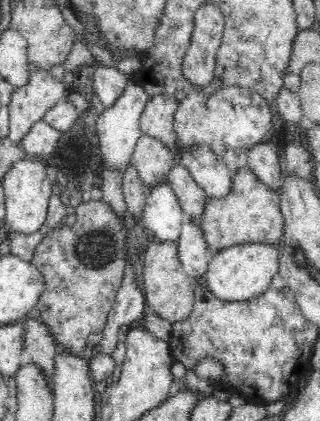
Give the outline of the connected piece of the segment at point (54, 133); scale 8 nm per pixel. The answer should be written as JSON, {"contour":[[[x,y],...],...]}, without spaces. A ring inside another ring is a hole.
{"contour":[[[37,121],[18,140],[21,150],[28,156],[47,156],[51,150],[58,146],[60,131],[51,128],[46,122]]]}

